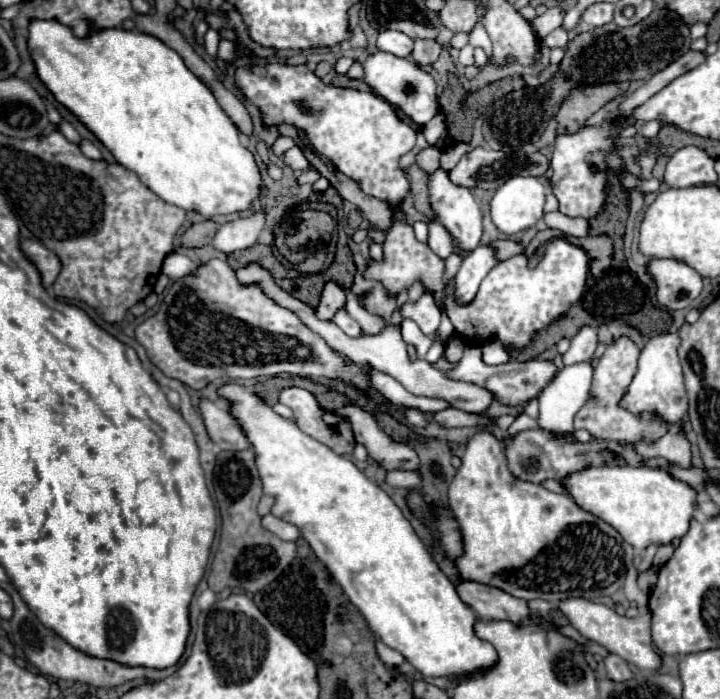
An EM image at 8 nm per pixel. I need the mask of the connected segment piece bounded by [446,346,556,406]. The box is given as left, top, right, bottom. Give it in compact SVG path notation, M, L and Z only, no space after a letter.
M466 346L462 360L452 370L448 370L446 376L452 380L464 380L464 382L474 382L478 386L484 386L490 392L494 392L496 400L502 400L508 406L522 406L524 402L540 394L540 390L552 380L554 372L556 372L556 366L552 362L540 362L540 360L528 360L528 362L510 360L500 366L488 366L482 362L480 346Z

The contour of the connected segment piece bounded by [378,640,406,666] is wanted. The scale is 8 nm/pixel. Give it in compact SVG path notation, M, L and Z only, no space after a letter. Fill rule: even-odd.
M378 640L378 656L380 656L382 662L388 664L388 666L402 666L402 664L406 662L400 652L396 652L396 650L388 648L388 646L384 646L380 640Z

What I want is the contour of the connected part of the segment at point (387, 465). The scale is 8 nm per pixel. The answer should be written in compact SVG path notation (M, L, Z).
M346 406L336 414L344 416L352 424L356 442L360 442L368 450L368 456L384 470L420 470L416 450L410 444L392 440L382 428L378 428L372 414L360 406Z

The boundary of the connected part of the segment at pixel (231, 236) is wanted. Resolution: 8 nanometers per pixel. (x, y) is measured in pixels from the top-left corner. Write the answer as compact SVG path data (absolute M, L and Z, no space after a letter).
M252 214L248 218L228 222L228 224L218 228L218 232L212 240L212 246L222 254L246 250L246 248L254 246L262 228L264 228L264 216L262 214Z

